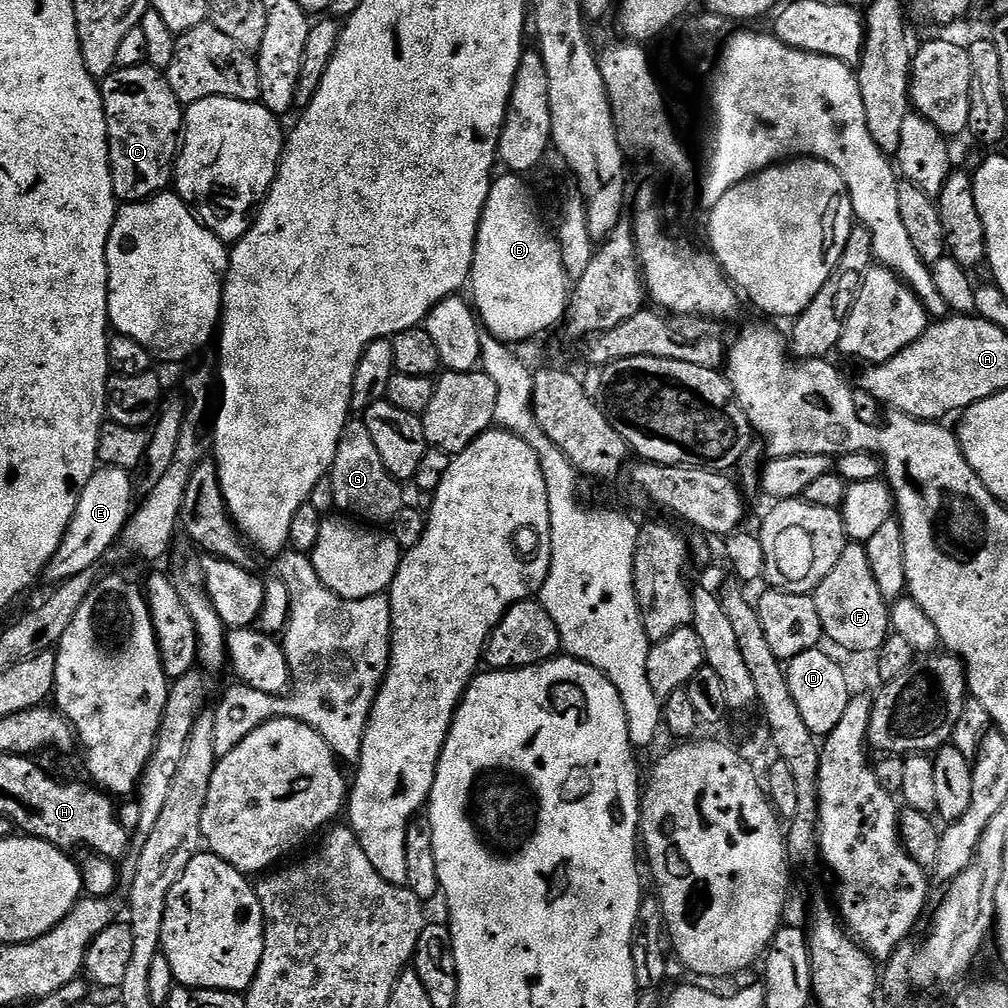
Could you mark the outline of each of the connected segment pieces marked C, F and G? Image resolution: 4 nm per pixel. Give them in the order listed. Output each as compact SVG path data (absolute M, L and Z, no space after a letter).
M151 66L116 68L103 77L100 93L104 99L108 127L108 163L112 165L112 185L117 201L151 200L173 183L174 165L182 148L185 109L174 90L170 90L167 75Z
M849 542L842 550L834 570L822 578L812 596L814 606L818 606L818 618L822 618L825 637L833 640L848 652L879 653L880 647L890 635L890 601L882 598L878 582L870 571L870 558L866 558L863 543Z
M349 419L342 430L330 475L336 508L361 522L372 526L387 525L406 506L406 496L404 500L404 492L400 489L403 488L401 481L395 480L390 470L386 470L386 462L382 462L382 454L378 454L378 446L374 446L374 438L370 438L370 430L366 430L363 419Z

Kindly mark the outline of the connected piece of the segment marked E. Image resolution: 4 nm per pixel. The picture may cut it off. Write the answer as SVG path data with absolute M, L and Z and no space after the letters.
M97 467L95 474L90 478L90 482L86 482L86 490L82 490L82 494L78 498L78 510L74 510L74 518L62 538L62 546L58 546L54 558L48 563L46 569L47 579L52 579L52 582L69 580L80 572L93 571L97 567L95 564L107 557L109 548L116 543L117 538L120 537L121 530L128 525L128 517L134 511L132 488L134 492L134 480L129 473L117 468Z

